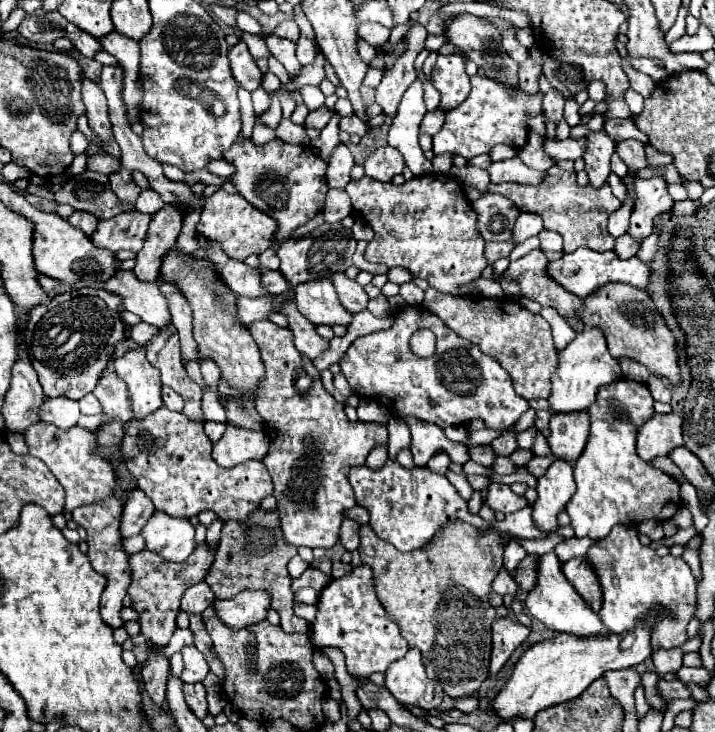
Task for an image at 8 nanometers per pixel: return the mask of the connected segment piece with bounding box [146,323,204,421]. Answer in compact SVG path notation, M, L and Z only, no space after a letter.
M172 323L168 325L168 329L160 329L160 333L146 343L146 355L148 355L148 361L160 369L162 383L182 395L184 415L188 415L190 419L204 421L204 415L200 409L202 389L196 381L192 381L186 375L182 367L178 333Z

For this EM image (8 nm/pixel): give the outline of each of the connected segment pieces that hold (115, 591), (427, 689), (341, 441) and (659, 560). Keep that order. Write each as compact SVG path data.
M120 457L120 463L118 463L118 473L120 473L120 477L118 477L118 487L116 487L116 493L114 493L112 497L108 497L108 499L104 499L104 501L98 501L98 503L94 503L94 505L90 505L90 507L78 507L78 509L72 511L72 519L74 519L80 527L84 527L86 533L88 533L88 539L86 539L88 545L90 545L90 549L88 549L88 559L90 559L92 567L110 581L110 587L106 587L104 593L102 593L100 613L102 613L104 623L106 623L108 627L112 627L112 629L124 625L124 621L120 619L120 609L122 609L122 599L124 599L124 595L126 595L126 589L128 589L128 585L130 585L128 555L126 555L126 553L122 551L122 547L120 547L122 537L120 537L120 531L118 531L120 515L122 515L122 507L124 507L124 503L120 501L120 491L122 491L122 489L130 489L130 491L136 489L134 479L132 479L130 473L126 471L126 465L124 465L122 457Z
M410 649L402 659L386 669L386 689L400 705L416 705L422 709L436 709L444 699L438 681L426 677L418 649Z
M264 319L252 323L248 331L258 343L262 361L266 365L266 379L262 381L262 389L256 393L256 409L270 431L270 451L266 453L262 463L272 475L282 535L290 545L306 545L310 549L332 549L338 543L338 531L344 521L344 511L356 505L354 491L348 483L350 467L364 465L368 453L374 447L388 445L388 429L382 423L354 423L346 417L344 407L338 405L334 397L324 389L320 371L314 367L314 363L306 355L296 351L294 335L290 335L288 327L278 327L276 323Z
M618 525L606 539L598 539L588 549L586 561L594 569L602 587L602 609L598 615L612 633L628 631L650 607L664 607L674 613L674 621L662 621L654 627L652 647L670 649L686 641L686 625L692 619L696 605L696 579L682 557L658 557L654 549L644 547L638 541L636 527Z

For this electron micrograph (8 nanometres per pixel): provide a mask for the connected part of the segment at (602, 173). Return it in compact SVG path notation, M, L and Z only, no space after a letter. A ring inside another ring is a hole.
M590 131L586 135L586 151L582 157L586 161L584 169L594 187L600 187L612 173L610 157L614 153L614 147L616 143L608 137L606 131Z

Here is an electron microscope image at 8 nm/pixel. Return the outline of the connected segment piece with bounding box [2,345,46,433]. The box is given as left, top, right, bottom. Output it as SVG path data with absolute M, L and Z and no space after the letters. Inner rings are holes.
M22 345L18 349L18 361L12 367L12 383L2 407L6 429L24 433L32 423L38 423L38 409L44 399L38 375L28 359L28 349Z

